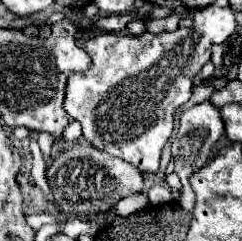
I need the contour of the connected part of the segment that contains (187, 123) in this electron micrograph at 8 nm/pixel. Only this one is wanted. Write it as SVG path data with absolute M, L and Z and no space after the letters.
M201 102L189 110L183 110L181 112L181 118L179 118L179 130L177 134L173 136L171 140L171 154L173 154L173 162L175 162L175 174L181 178L181 196L179 196L179 206L187 212L193 212L195 208L195 192L189 184L189 178L191 174L195 174L199 168L205 166L205 162L209 160L211 156L211 150L213 146L217 144L217 140L225 134L225 128L223 128L223 120L221 120L221 114L215 106L211 106L209 102Z

